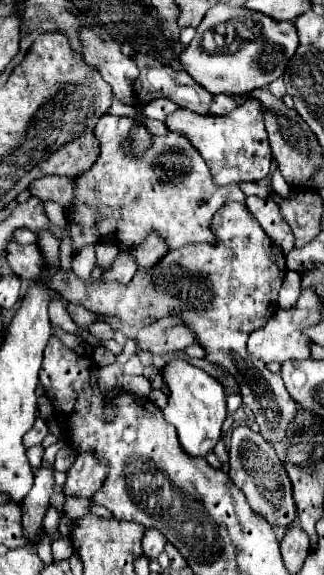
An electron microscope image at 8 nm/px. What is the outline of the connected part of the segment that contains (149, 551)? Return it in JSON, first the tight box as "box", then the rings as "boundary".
{"box":[142,529,166,559],"boundary":[[[146,529],[142,547],[144,547],[144,555],[148,559],[156,559],[164,551],[164,545],[166,545],[166,541],[164,541],[162,533],[156,533],[156,529]]]}

